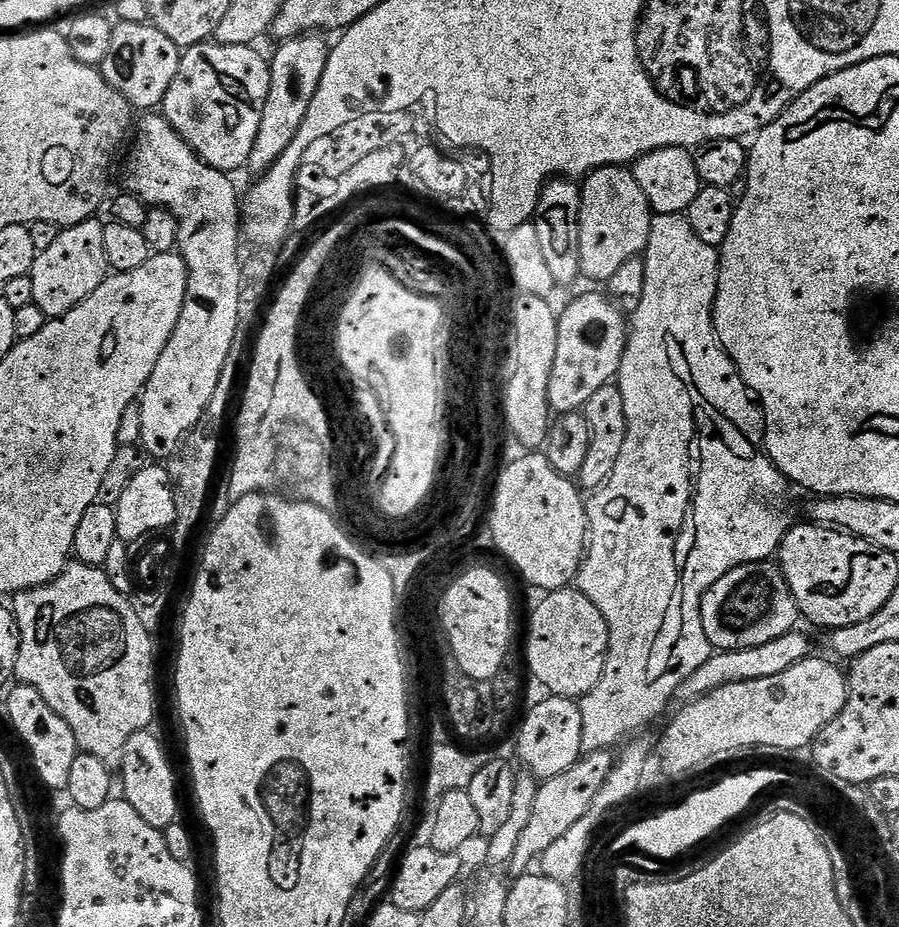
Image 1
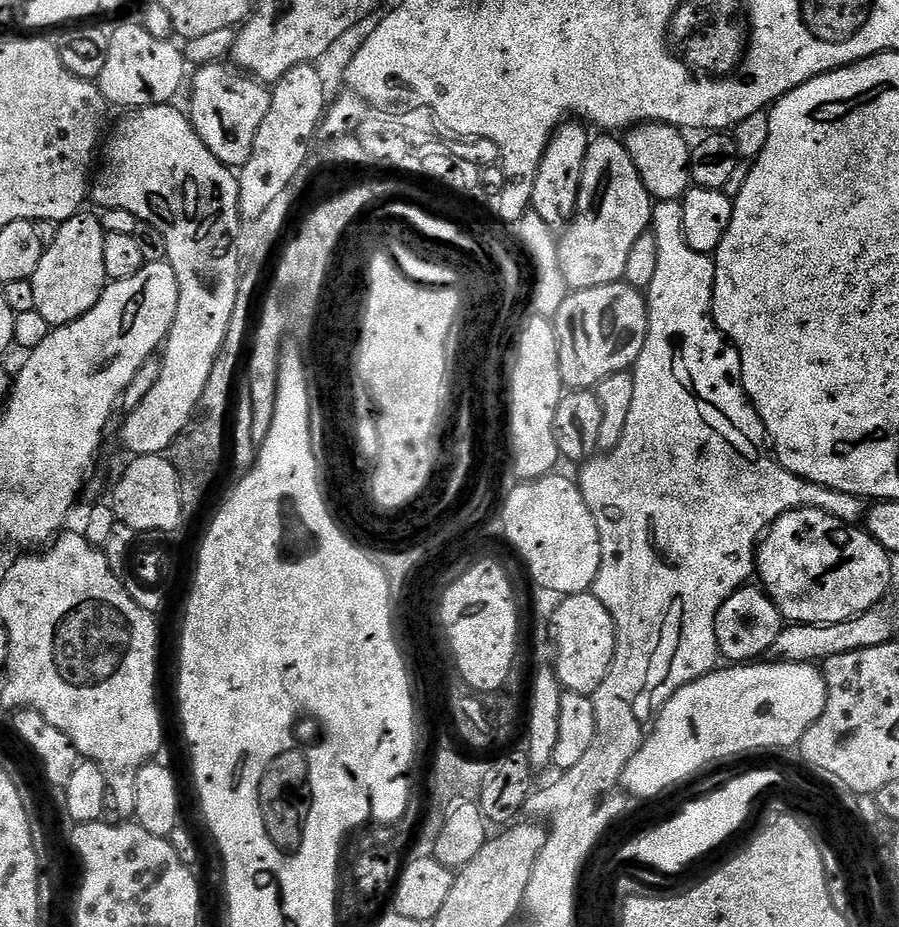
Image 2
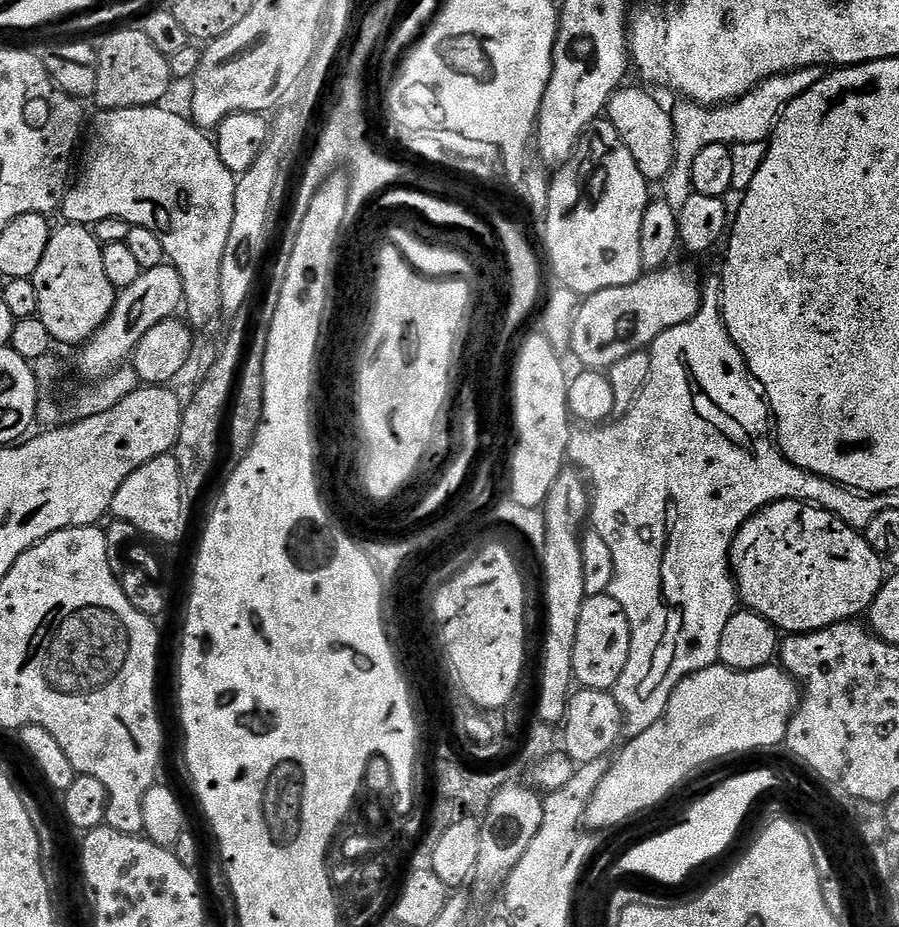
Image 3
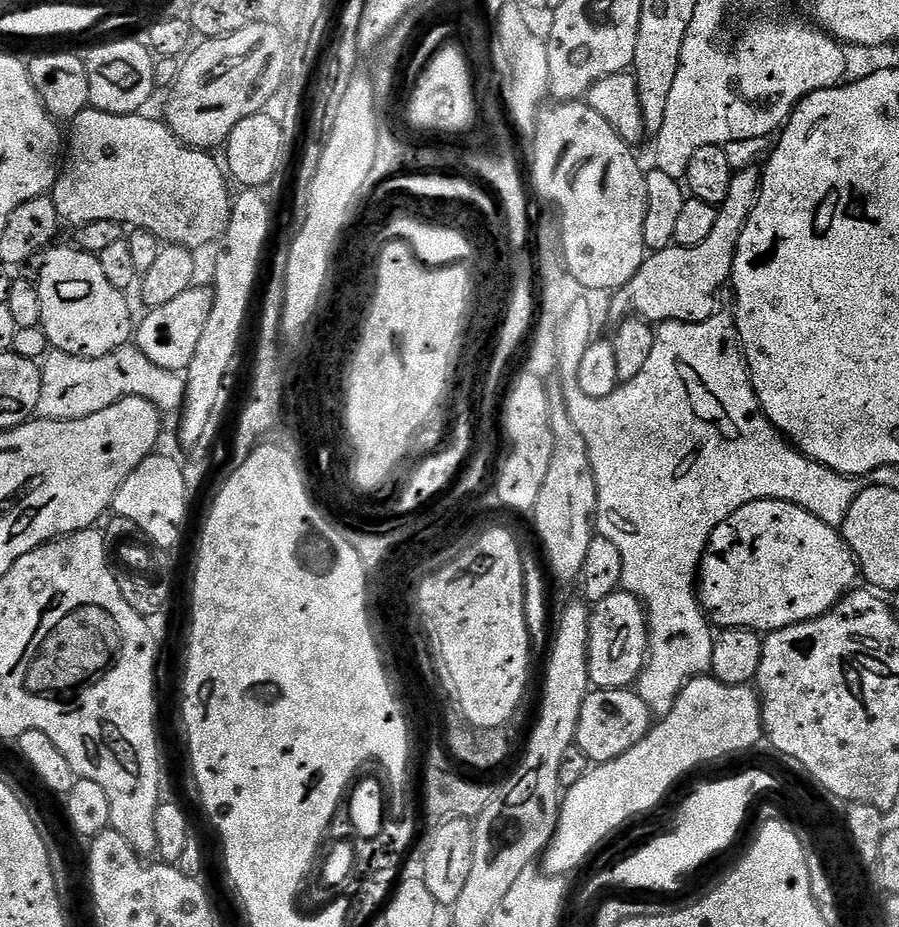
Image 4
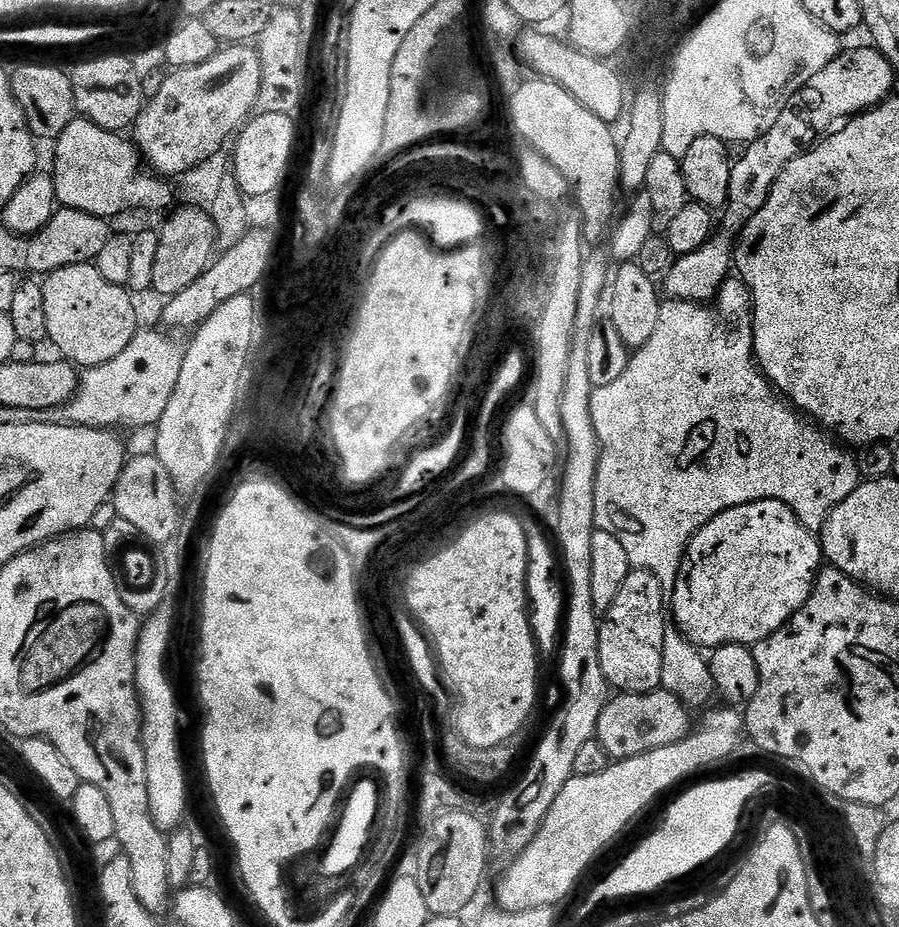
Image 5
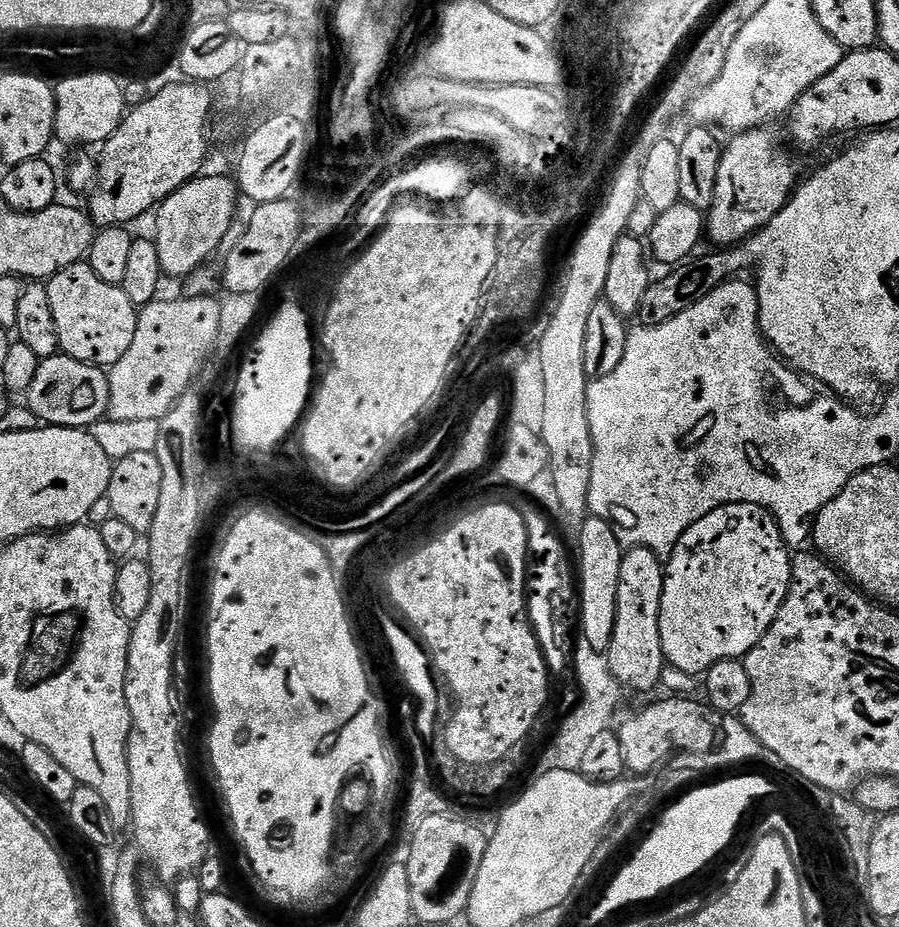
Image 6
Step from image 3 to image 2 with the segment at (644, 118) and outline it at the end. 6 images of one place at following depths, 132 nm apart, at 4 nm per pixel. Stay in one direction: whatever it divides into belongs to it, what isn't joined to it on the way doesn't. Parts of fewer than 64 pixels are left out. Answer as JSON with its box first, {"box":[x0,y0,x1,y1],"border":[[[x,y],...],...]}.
{"box":[623,122,692,201],"border":[[[645,122],[623,133],[624,149],[630,154],[653,201],[680,200],[692,184],[692,148],[681,129],[669,124]]]}

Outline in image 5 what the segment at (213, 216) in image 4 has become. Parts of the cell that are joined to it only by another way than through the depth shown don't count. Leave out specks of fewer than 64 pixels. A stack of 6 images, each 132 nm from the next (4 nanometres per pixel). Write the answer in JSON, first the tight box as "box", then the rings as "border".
{"box":[54,118,173,218],"border":[[[74,118],[70,126],[62,130],[54,142],[54,179],[56,198],[63,207],[105,218],[115,218],[124,212],[147,210],[148,207],[173,207],[172,200],[168,197],[172,192],[168,185],[171,183],[146,170],[140,149],[126,137],[127,135],[111,132],[83,118]]]}

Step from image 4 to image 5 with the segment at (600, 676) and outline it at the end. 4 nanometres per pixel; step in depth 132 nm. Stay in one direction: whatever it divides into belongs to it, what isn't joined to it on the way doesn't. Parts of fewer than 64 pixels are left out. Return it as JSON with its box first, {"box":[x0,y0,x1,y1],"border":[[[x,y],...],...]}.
{"box":[598,568,670,693],"border":[[[636,568],[626,578],[626,582],[622,582],[622,590],[618,590],[618,598],[614,598],[614,602],[608,608],[606,619],[600,625],[600,637],[598,638],[598,662],[602,662],[602,674],[606,678],[609,689],[615,690],[617,693],[622,692],[654,692],[662,685],[662,650],[664,649],[664,639],[670,630],[670,624],[664,621],[664,608],[666,612],[666,588],[662,585],[661,577],[655,572],[649,572],[646,568]]]}

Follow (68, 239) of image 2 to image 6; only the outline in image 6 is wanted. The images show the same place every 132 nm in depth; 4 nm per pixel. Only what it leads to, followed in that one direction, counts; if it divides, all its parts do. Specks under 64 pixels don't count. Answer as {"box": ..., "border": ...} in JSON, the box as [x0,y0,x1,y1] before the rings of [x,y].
{"box":[46,262,138,370],"border":[[[81,262],[54,274],[46,287],[54,313],[54,326],[58,326],[60,352],[105,370],[119,362],[134,342],[138,313],[119,284],[102,282],[87,262]]]}

